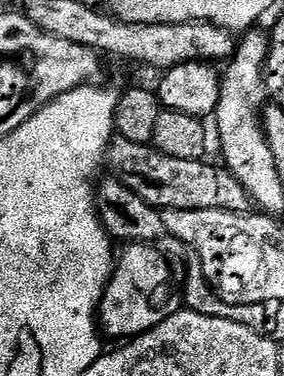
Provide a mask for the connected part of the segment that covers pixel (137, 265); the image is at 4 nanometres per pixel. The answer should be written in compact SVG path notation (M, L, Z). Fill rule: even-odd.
M129 244L120 251L99 307L99 326L106 335L121 338L117 340L136 338L182 309L182 299L173 291L173 274L157 249L153 244Z

